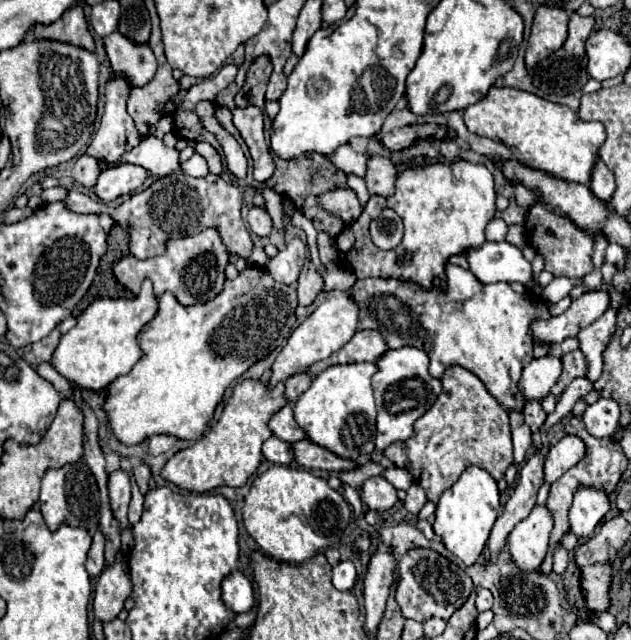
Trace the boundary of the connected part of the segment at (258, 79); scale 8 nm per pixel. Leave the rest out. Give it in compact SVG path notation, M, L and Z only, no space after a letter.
M263 55L254 60L250 66L245 83L235 96L235 104L242 107L242 91L266 91L267 83L272 73L272 64L268 56Z

